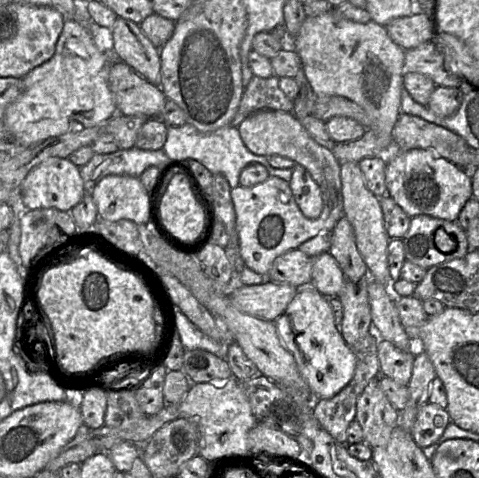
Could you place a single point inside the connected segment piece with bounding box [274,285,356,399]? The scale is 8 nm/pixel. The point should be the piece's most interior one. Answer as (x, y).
(306, 328)

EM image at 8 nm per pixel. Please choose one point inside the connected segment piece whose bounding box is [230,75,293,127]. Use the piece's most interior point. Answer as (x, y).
(260, 94)

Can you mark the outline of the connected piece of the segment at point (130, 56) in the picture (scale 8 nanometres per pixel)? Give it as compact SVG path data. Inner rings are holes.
M119 17L111 28L111 35L116 58L150 83L160 86L160 50L145 36L140 25Z

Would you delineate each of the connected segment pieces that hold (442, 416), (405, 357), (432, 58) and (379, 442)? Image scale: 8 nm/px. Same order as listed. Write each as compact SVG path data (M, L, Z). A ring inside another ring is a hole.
M428 402L418 412L410 434L414 442L424 449L442 436L450 422L447 409Z
M385 339L379 340L377 352L380 374L400 385L408 386L412 376L414 353L400 350Z
M429 42L405 52L405 71L424 74L436 86L459 88L458 80L445 67L443 55Z
M378 379L371 381L358 398L355 420L371 448L386 445L393 428L399 425L400 412L387 399Z

